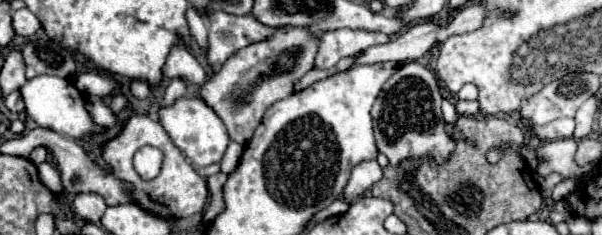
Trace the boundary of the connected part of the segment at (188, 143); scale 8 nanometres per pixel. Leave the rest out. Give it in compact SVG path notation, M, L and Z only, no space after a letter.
M182 97L172 107L162 107L160 123L170 135L170 139L174 141L174 145L182 149L196 167L208 167L212 163L220 163L230 143L230 137L220 117L202 99L196 97Z

